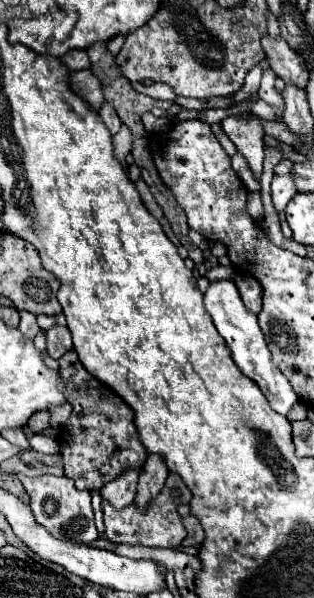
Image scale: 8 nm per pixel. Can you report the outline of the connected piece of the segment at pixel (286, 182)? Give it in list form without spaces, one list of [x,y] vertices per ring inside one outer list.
[[[288,174],[284,176],[274,176],[272,180],[272,200],[278,212],[282,212],[286,208],[286,204],[294,198],[294,194],[298,194],[296,186],[294,186],[294,178],[290,178]]]

